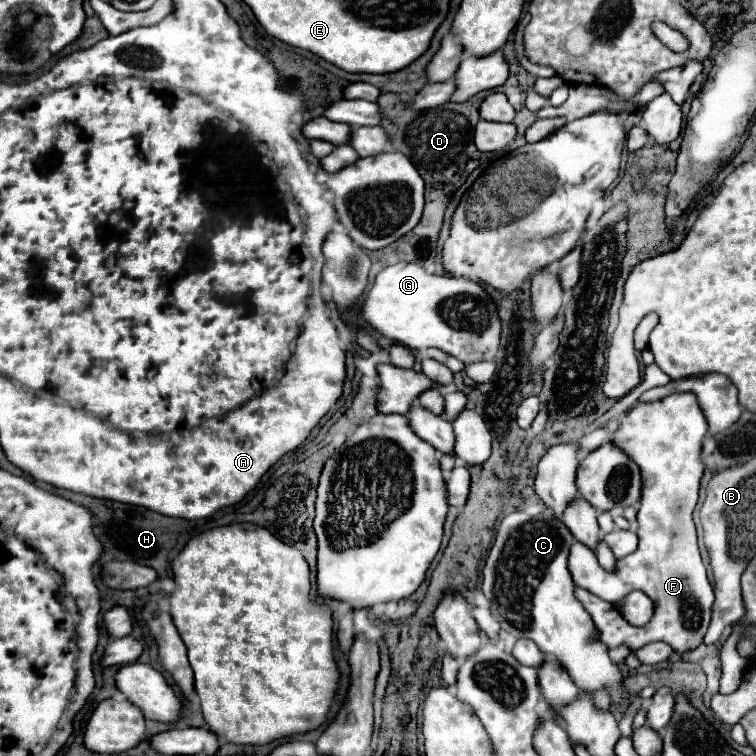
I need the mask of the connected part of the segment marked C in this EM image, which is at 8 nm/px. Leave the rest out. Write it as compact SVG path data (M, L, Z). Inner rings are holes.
M513 512L505 516L497 526L497 538L483 570L485 574L483 594L491 602L491 612L499 620L505 632L513 634L515 638L529 638L541 648L541 652L555 656L559 664L569 672L569 676L573 678L573 682L581 692L593 694L597 690L605 690L611 698L611 704L621 706L623 704L621 668L609 658L607 654L609 648L601 644L597 626L591 620L589 612L585 612L585 608L573 596L575 584L567 570L567 556L571 544L573 544L573 534L555 516L547 516L547 514L529 516L527 512Z

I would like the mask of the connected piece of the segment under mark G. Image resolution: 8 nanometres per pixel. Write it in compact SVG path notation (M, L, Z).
M399 262L381 270L363 304L363 318L383 336L411 350L439 348L465 366L495 360L501 320L493 298L469 278L427 274L419 264Z

